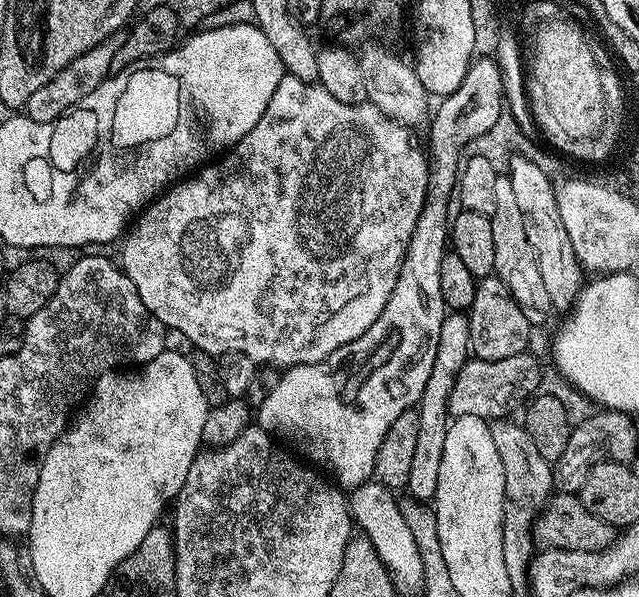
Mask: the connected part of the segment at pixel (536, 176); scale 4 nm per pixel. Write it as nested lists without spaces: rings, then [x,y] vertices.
[[[520,152],[514,153],[508,159],[508,164],[507,173],[511,180],[511,188],[515,192],[519,212],[523,212],[527,240],[531,240],[531,248],[535,252],[535,260],[543,276],[543,285],[547,287],[547,292],[551,292],[554,311],[568,311],[576,301],[577,295],[581,293],[583,270],[571,248],[567,232],[561,226],[555,182],[543,174],[539,165],[533,164]]]

